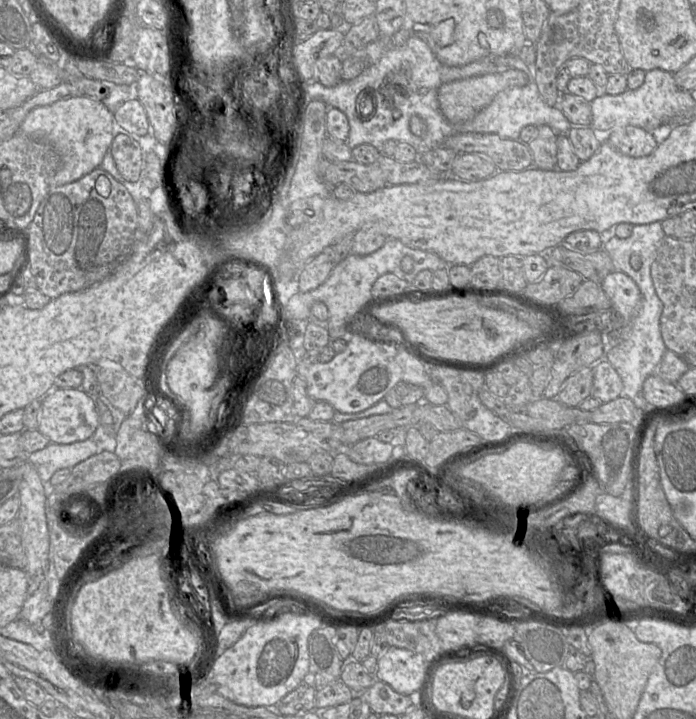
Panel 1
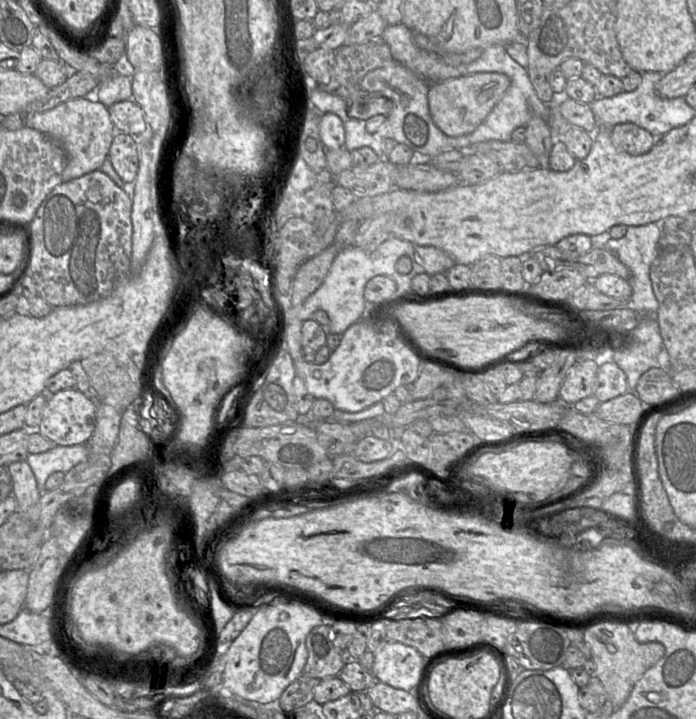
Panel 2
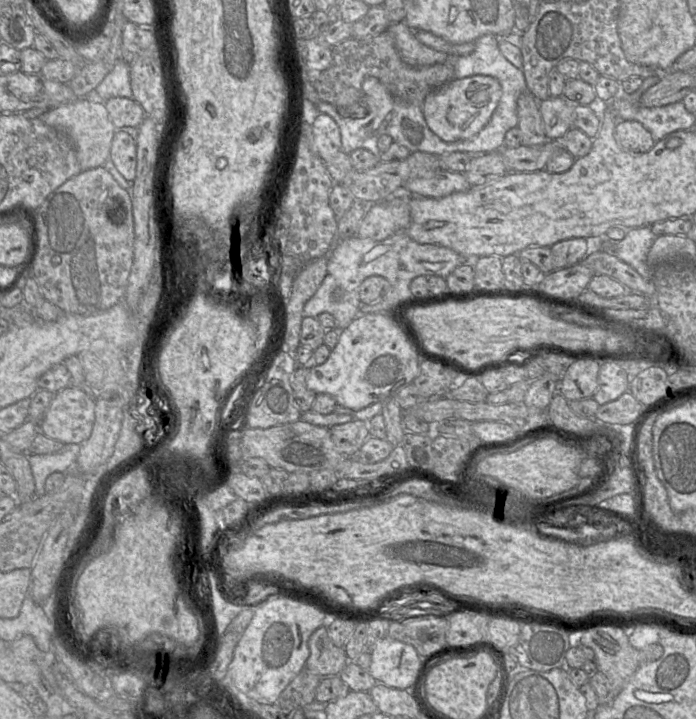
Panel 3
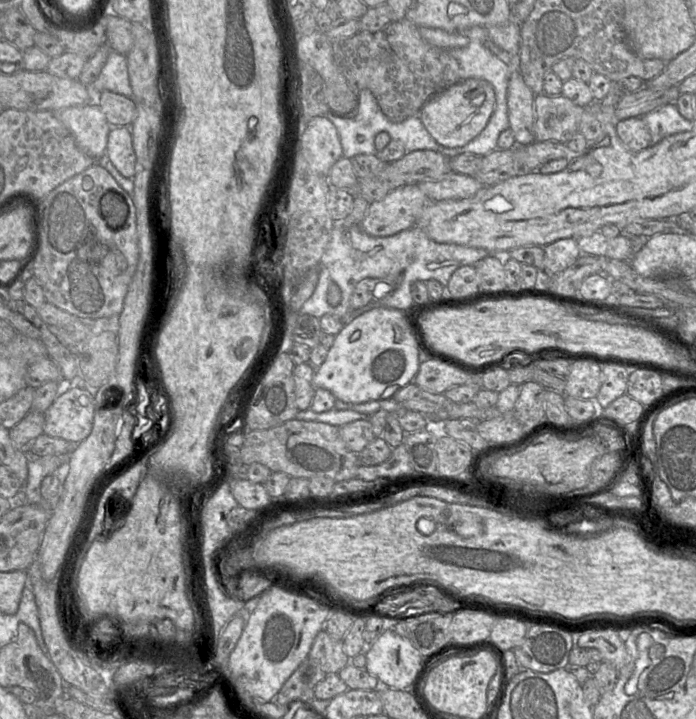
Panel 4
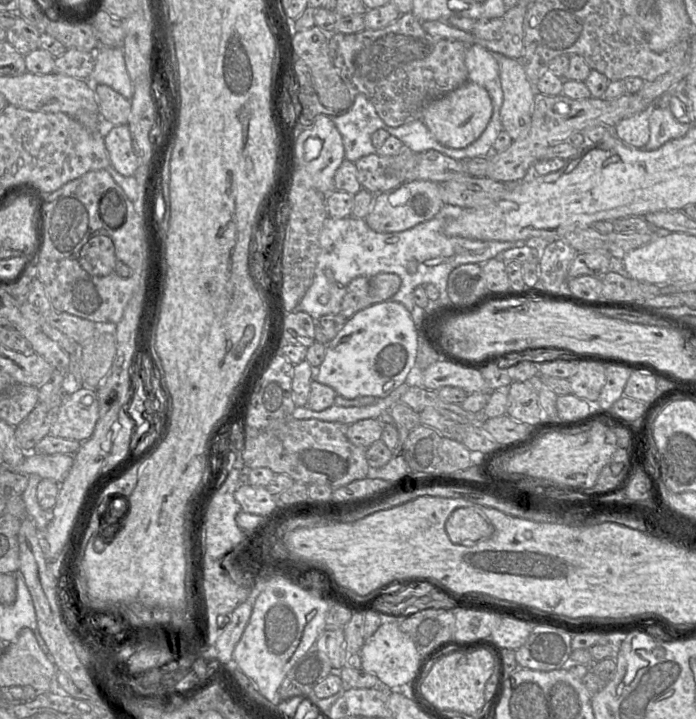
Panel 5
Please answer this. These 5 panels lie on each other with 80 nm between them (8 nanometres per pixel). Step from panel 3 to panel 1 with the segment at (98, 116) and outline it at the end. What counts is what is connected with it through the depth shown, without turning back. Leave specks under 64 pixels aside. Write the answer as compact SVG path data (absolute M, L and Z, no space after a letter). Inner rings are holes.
M71 96L31 110L21 124L20 132L43 140L55 149L60 158L60 168L53 179L53 187L57 187L74 182L100 166L113 140L113 118L113 113L101 100L88 96Z

